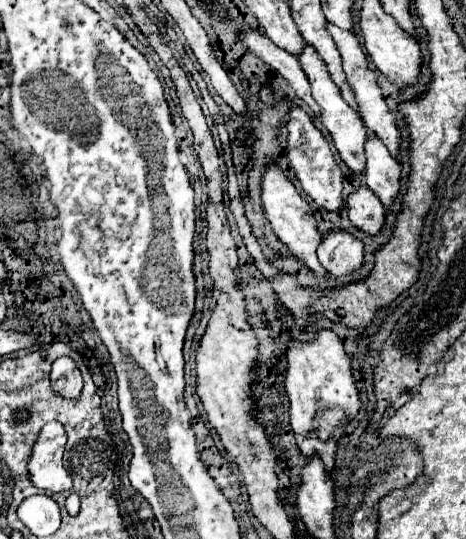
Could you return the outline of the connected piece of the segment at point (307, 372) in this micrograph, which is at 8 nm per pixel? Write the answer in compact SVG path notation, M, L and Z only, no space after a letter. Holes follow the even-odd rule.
M319 330L313 340L299 342L289 338L287 344L287 374L285 374L285 392L291 400L291 428L299 450L303 456L317 454L321 456L327 472L333 470L333 444L327 442L335 428L345 426L359 412L359 392L351 376L351 362L343 350L343 342L333 330ZM323 446L323 450L321 450Z

